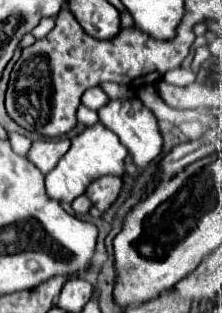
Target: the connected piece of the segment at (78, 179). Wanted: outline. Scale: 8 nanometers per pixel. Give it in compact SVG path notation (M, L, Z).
M103 124L89 126L85 132L75 136L71 140L69 152L61 158L61 162L67 162L65 170L53 170L45 176L45 188L47 196L57 202L73 202L77 196L85 192L85 186L89 186L93 180L101 176L123 176L123 160L127 156L127 148L119 142L119 138L107 130Z

